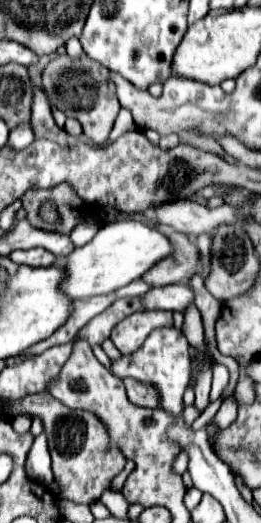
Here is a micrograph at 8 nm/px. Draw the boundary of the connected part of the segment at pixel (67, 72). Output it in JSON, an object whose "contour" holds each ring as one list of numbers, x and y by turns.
{"contour":[[60,53,44,67,42,87,44,87,44,93,50,101,50,105,60,109,66,117,80,121,84,135,92,143,104,145,108,141,114,119,120,111,116,87,110,79,110,69,106,69,100,63,94,63,94,59,90,59,88,55,82,55,80,59,74,61,66,53]]}

